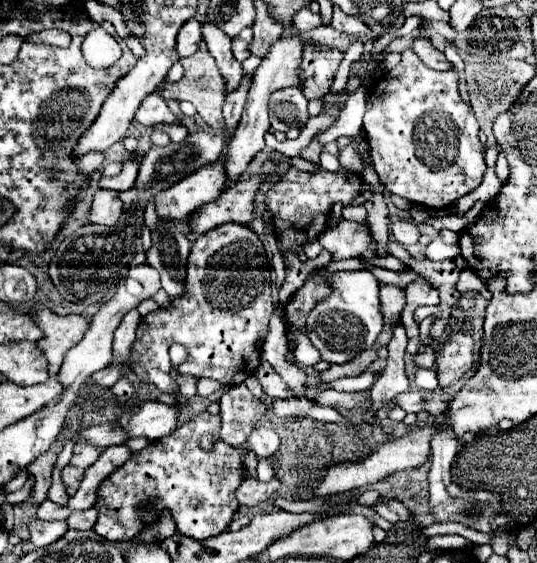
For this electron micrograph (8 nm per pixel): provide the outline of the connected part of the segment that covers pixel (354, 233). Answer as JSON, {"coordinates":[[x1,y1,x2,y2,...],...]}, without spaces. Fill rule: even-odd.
{"coordinates":[[343,220,333,228,327,228,319,236,319,244,323,250,331,252,333,262,347,260,347,258,359,258,371,244,371,236,367,230,367,224,357,224]]}

